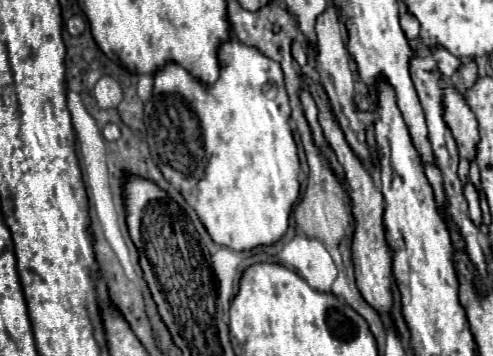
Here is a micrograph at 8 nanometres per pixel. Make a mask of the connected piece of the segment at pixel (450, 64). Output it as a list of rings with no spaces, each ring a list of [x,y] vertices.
[[[436,49],[434,51],[434,57],[436,57],[436,61],[438,61],[438,71],[448,79],[448,77],[452,77],[458,69],[460,69],[460,65],[462,65],[462,61],[458,59],[458,57],[454,57],[450,51],[446,51],[446,49]]]

